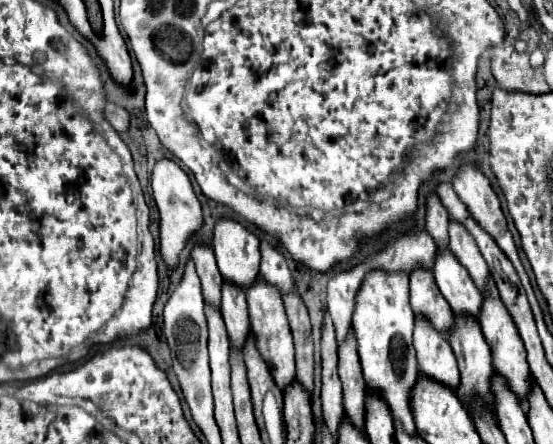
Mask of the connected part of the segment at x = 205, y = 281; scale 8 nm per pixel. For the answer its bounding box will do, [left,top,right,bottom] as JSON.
[191,246,223,310]

